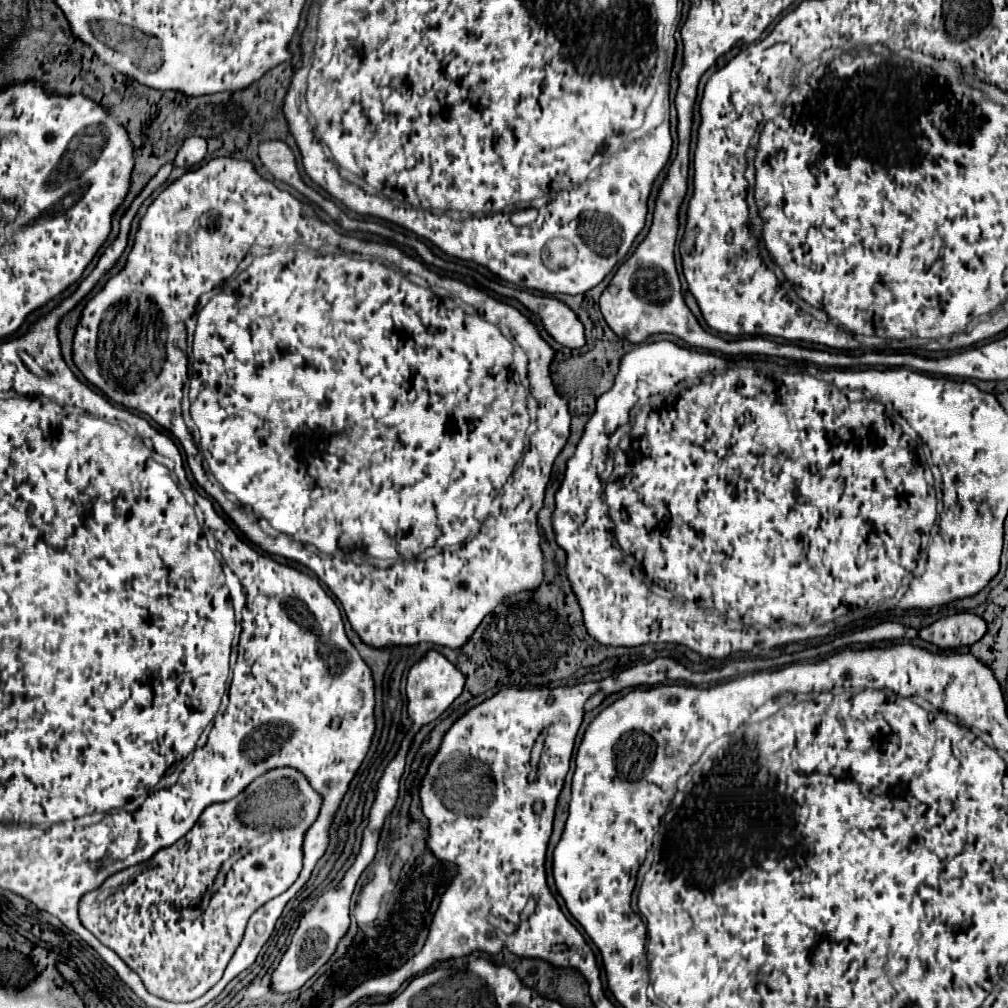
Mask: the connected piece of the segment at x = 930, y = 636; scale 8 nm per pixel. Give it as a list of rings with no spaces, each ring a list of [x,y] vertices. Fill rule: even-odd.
[[[954,614],[940,618],[928,628],[922,628],[918,636],[942,650],[972,646],[978,642],[986,632],[986,622],[976,614]]]

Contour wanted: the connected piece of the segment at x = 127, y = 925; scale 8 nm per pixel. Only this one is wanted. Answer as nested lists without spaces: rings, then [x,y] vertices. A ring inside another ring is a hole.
[[[276,768],[276,770],[270,770],[270,772],[266,772],[264,776],[256,778],[244,792],[240,792],[240,794],[238,794],[236,798],[232,798],[230,802],[208,806],[208,808],[202,812],[200,820],[194,824],[194,828],[192,828],[186,836],[182,836],[178,842],[174,842],[174,844],[168,846],[168,848],[158,850],[150,860],[146,860],[146,862],[138,864],[138,866],[132,866],[132,868],[128,868],[128,870],[122,870],[122,872],[110,876],[100,888],[88,892],[88,894],[82,898],[82,902],[80,902],[80,922],[82,922],[104,946],[108,946],[110,950],[114,950],[114,952],[142,978],[142,982],[144,982],[144,986],[146,986],[146,990],[148,990],[150,994],[154,994],[154,996],[158,996],[158,998],[164,998],[164,1000],[170,1000],[170,1002],[190,1002],[190,1000],[194,1000],[194,998],[200,998],[208,988],[212,988],[212,986],[222,978],[226,964],[230,962],[234,950],[238,948],[238,944],[240,944],[240,940],[242,940],[242,936],[244,936],[244,928],[246,928],[246,922],[248,922],[248,918],[252,916],[252,912],[258,910],[262,904],[266,904],[270,898],[282,894],[282,892],[284,892],[286,888],[290,888],[290,886],[294,884],[294,880],[298,878],[298,874],[300,874],[300,870],[302,870],[302,840],[304,840],[304,832],[306,832],[306,830],[310,828],[310,824],[316,820],[320,802],[322,802],[322,800],[320,800],[320,796],[318,796],[318,792],[312,790],[312,786],[306,782],[306,778],[304,778],[298,770],[294,770],[294,768]],[[262,834],[268,834],[266,844],[262,844],[258,850],[250,850],[246,856],[242,856],[242,874],[236,870],[236,892],[232,892],[232,880],[222,886],[224,894],[226,894],[226,902],[236,900],[236,904],[226,904],[226,908],[218,908],[216,912],[204,912],[200,920],[184,920],[182,914],[172,908],[172,904],[176,904],[176,906],[188,906],[188,904],[196,906],[196,904],[200,902],[202,892],[206,892],[206,888],[212,884],[212,878],[216,876],[220,864],[222,864],[230,854],[234,854],[236,848],[240,848],[242,844],[248,844],[254,836],[262,836]]]

